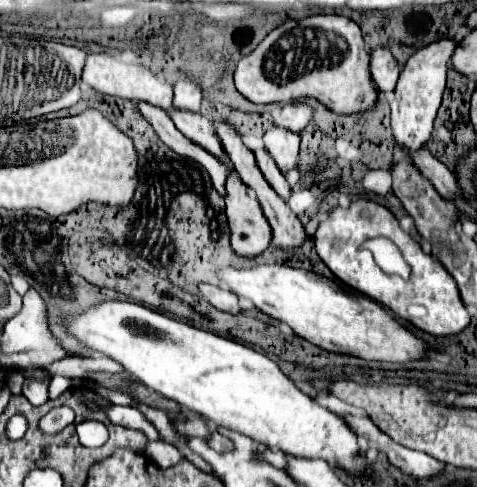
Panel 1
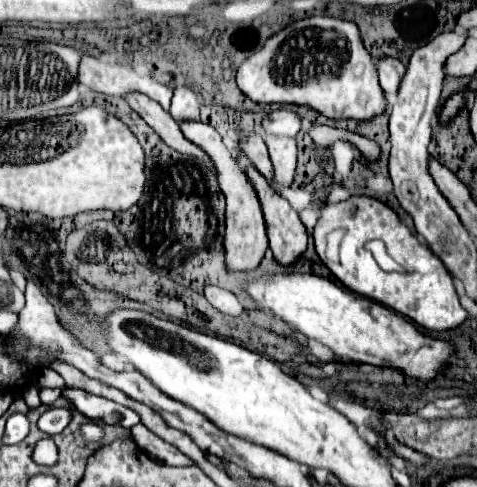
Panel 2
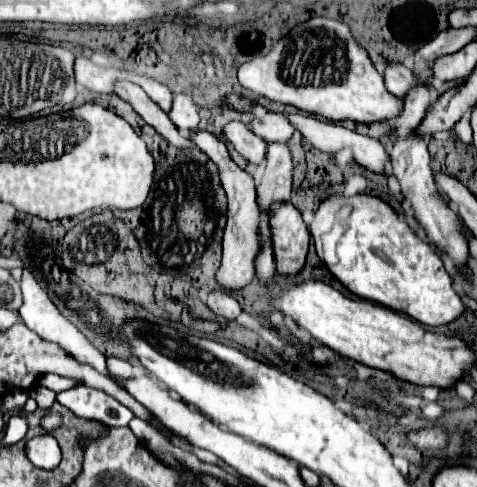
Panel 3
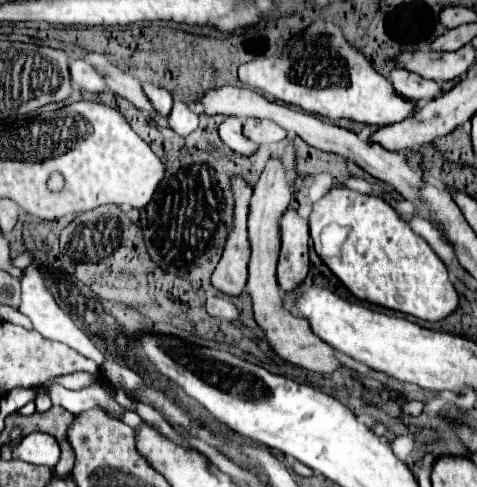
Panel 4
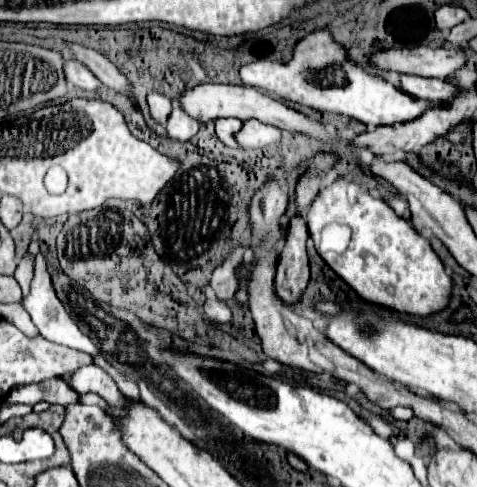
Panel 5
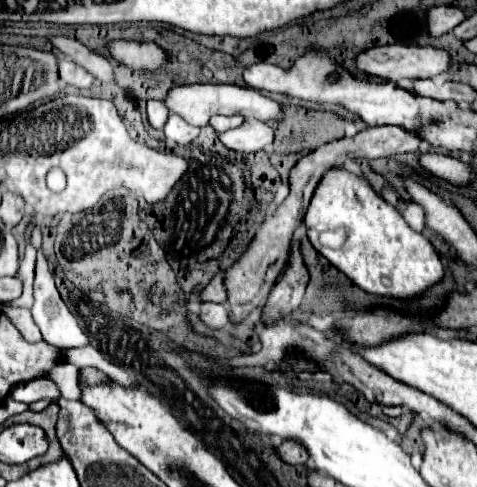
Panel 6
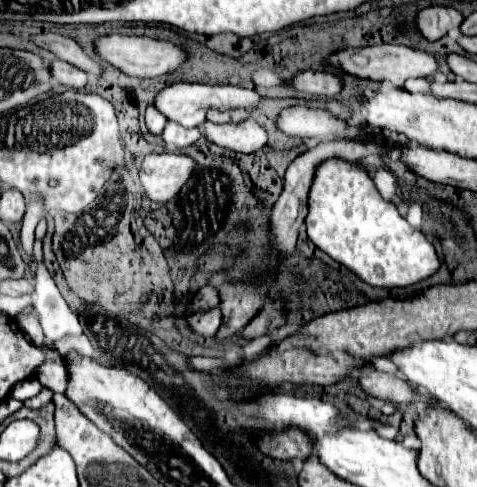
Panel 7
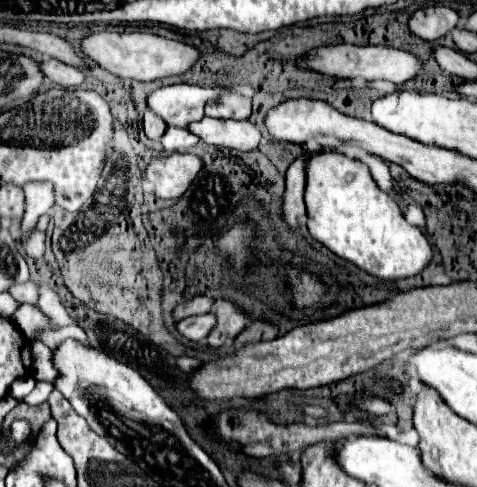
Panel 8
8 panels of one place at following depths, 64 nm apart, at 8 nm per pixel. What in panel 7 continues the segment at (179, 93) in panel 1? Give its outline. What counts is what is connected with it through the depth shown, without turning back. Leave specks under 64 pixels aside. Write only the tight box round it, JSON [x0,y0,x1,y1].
[162,122,202,148]

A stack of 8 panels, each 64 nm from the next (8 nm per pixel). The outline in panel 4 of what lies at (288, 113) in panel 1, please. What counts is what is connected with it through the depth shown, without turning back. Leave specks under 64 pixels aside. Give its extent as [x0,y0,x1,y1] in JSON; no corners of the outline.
[244,118,288,146]

